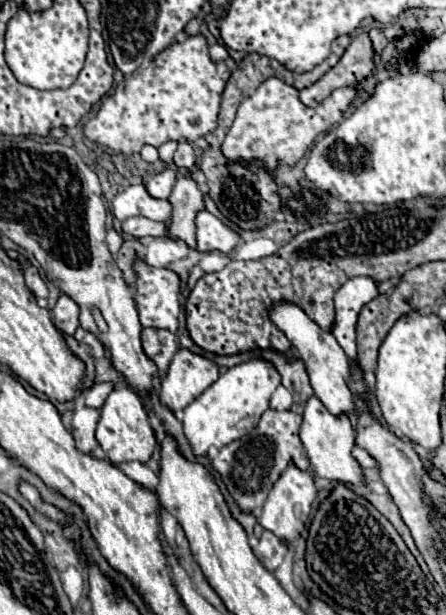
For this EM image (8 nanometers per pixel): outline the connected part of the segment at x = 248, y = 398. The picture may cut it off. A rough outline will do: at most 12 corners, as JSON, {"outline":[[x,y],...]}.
{"outline":[[253,358],[185,408],[195,456],[249,434],[281,376]]}

